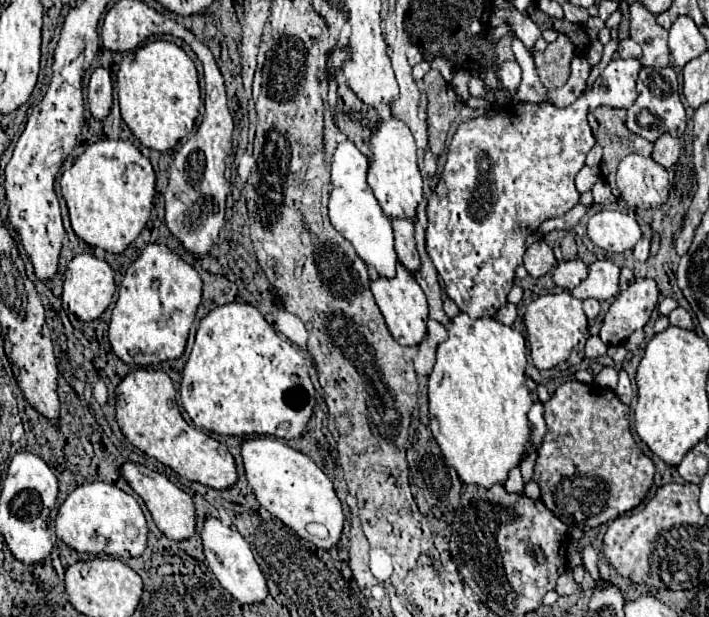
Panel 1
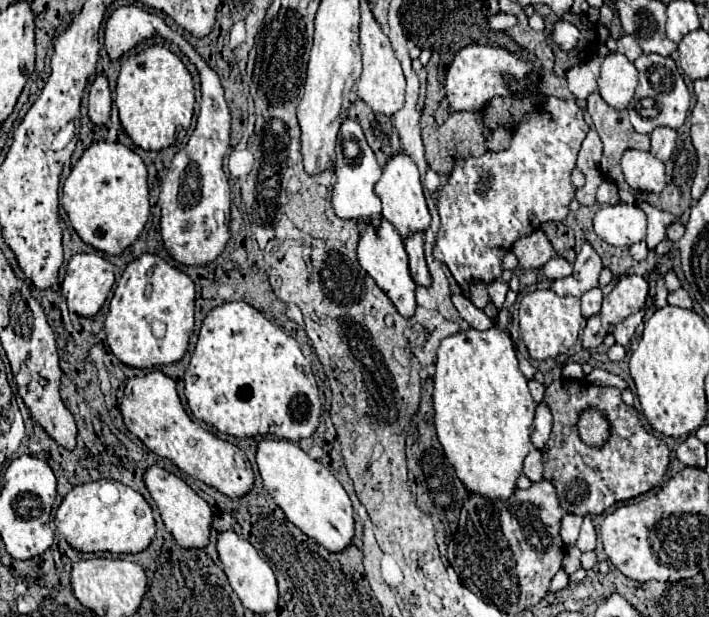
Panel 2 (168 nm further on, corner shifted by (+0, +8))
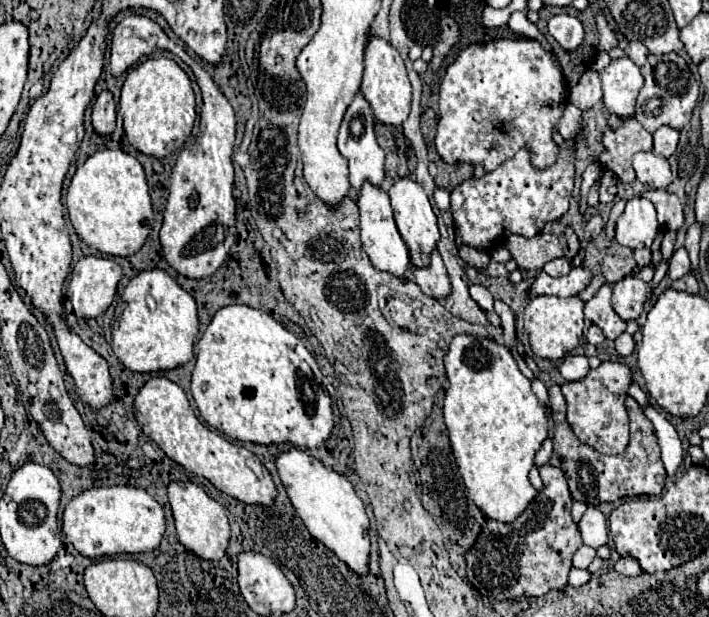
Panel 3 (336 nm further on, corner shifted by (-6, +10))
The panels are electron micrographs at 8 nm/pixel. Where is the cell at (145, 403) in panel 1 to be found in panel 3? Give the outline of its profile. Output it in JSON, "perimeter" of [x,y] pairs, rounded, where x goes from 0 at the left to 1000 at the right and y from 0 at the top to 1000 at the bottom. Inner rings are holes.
{"perimeter":[[[230,609],[213,613],[190,645],[190,677],[202,700],[213,713],[219,713],[244,749],[255,752],[261,762],[278,771],[292,775],[312,797],[334,807],[343,817],[382,820],[388,814],[391,791],[379,762],[362,746],[357,733],[323,716],[320,710],[286,690],[278,681],[261,635],[247,619]]]}

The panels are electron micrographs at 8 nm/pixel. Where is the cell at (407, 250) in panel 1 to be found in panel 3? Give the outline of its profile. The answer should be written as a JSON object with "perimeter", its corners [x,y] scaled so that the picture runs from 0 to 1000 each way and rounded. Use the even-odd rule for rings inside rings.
{"perimeter":[[[616,405],[608,412],[605,431],[583,434],[583,444],[585,444],[588,464],[594,467],[594,473],[599,480],[608,480],[608,483],[616,483],[616,486],[625,486],[625,483],[633,480],[633,473],[636,473],[633,444],[630,444],[625,421],[622,421]]]}

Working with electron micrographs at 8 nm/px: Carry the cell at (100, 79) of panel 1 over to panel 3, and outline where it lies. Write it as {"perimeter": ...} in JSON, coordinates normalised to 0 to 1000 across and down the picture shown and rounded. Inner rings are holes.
{"perimeter":[[[145,146],[137,156],[137,162],[131,169],[128,198],[131,198],[131,211],[140,220],[151,220],[159,214],[159,207],[162,207],[162,165],[159,165],[159,152],[154,146]]]}

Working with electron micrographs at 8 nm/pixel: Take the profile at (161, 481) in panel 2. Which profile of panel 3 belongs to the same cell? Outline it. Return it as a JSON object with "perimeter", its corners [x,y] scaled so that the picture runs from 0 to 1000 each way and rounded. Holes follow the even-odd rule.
{"perimeter":[[[241,781],[238,784],[238,814],[247,840],[247,856],[252,878],[269,891],[272,898],[283,901],[286,908],[312,908],[323,888],[326,856],[317,827],[309,814],[303,814],[298,804],[292,804],[281,788],[264,781]]]}

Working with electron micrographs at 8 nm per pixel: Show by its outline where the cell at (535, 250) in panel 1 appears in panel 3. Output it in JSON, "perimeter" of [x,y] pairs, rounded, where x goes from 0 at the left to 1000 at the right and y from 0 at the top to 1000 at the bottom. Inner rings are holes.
{"perimeter":[[[729,379],[715,382],[712,402],[721,408],[721,418],[729,425],[732,438],[763,438],[774,421],[791,418],[794,405],[780,379],[757,379],[752,386],[738,386]]]}

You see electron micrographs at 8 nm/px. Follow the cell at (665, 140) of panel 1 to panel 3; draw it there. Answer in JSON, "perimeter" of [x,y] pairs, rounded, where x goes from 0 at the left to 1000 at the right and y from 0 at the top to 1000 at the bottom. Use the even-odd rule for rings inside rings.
{"perimeter":[[[932,204],[924,217],[921,217],[921,250],[924,253],[935,253],[944,256],[952,240],[955,240],[955,227],[958,227],[958,214],[944,207],[944,204]]]}

